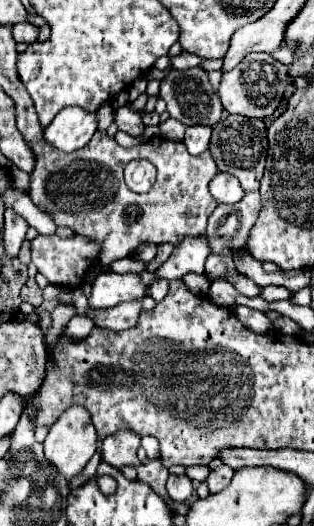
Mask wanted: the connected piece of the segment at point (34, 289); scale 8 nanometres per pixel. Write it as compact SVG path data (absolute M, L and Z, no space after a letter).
M30 278L30 280L22 286L20 296L22 296L22 300L24 300L24 302L32 304L34 308L38 308L38 306L42 304L42 290L38 288L38 284L36 284L36 280L34 280L34 278Z

